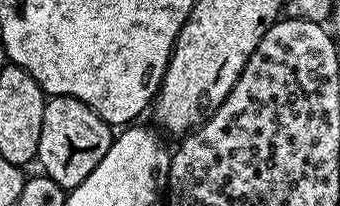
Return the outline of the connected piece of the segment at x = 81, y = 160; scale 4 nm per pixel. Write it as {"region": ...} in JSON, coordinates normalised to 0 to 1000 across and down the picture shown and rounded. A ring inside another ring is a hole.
{"region":[[[165,461],[135,485],[106,791],[165,898],[212,917],[306,782],[306,743],[318,743],[326,689],[326,602],[309,597],[247,490],[209,461]]]}

